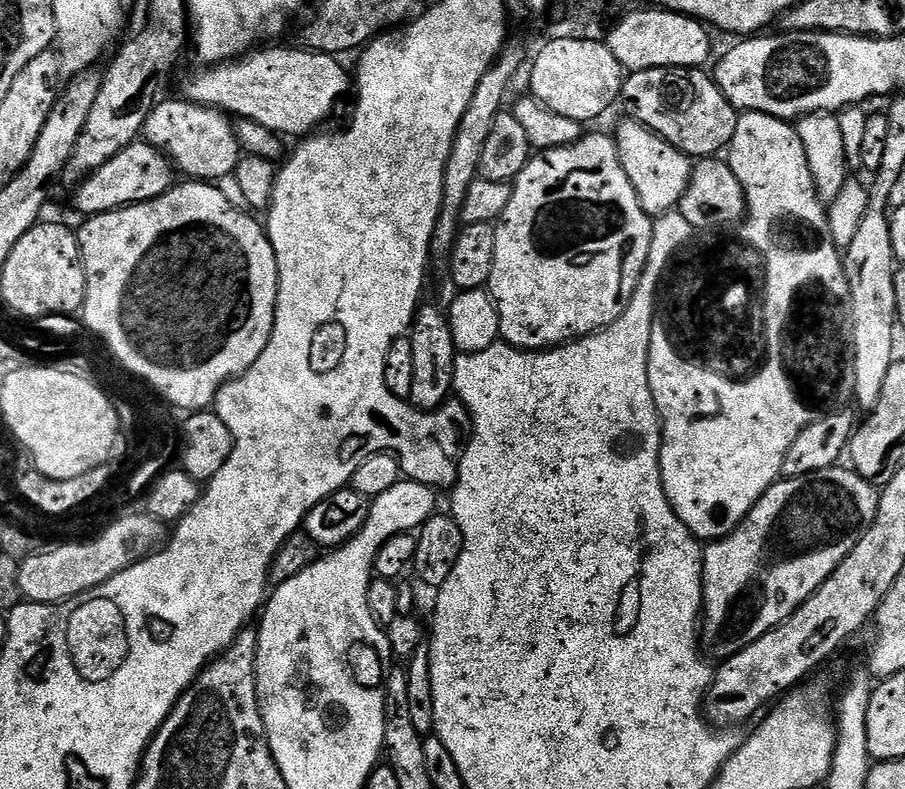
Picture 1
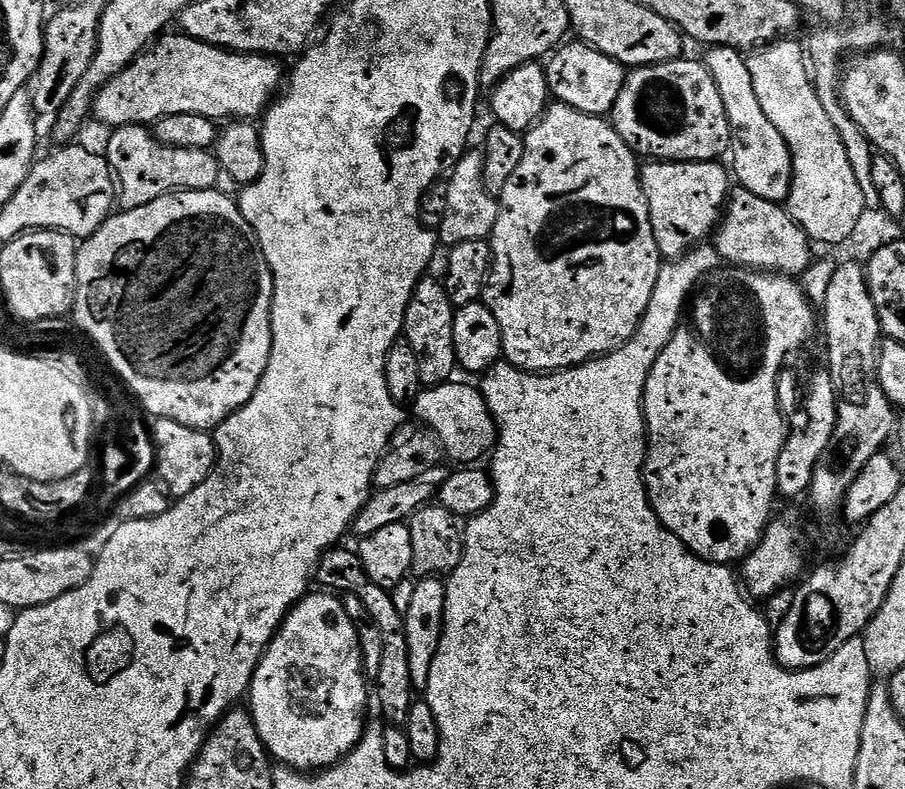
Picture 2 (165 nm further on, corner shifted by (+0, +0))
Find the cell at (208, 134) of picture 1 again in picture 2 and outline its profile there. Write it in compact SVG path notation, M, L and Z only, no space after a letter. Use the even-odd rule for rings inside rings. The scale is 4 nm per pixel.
M127 124L115 129L108 140L108 165L116 177L118 204L125 212L146 206L170 192L211 192L218 182L220 164L209 150L175 148L158 142L153 129Z

